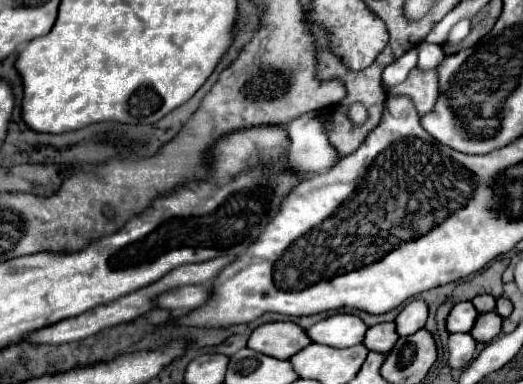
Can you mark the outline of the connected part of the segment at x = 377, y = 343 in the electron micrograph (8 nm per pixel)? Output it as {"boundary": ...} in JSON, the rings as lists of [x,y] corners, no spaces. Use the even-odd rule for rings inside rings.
{"boundary":[[[383,322],[383,324],[377,324],[377,326],[371,326],[365,334],[365,340],[363,344],[369,348],[369,350],[375,350],[375,352],[389,352],[393,346],[395,346],[395,340],[399,338],[399,334],[395,332],[395,324],[393,322]]]}

